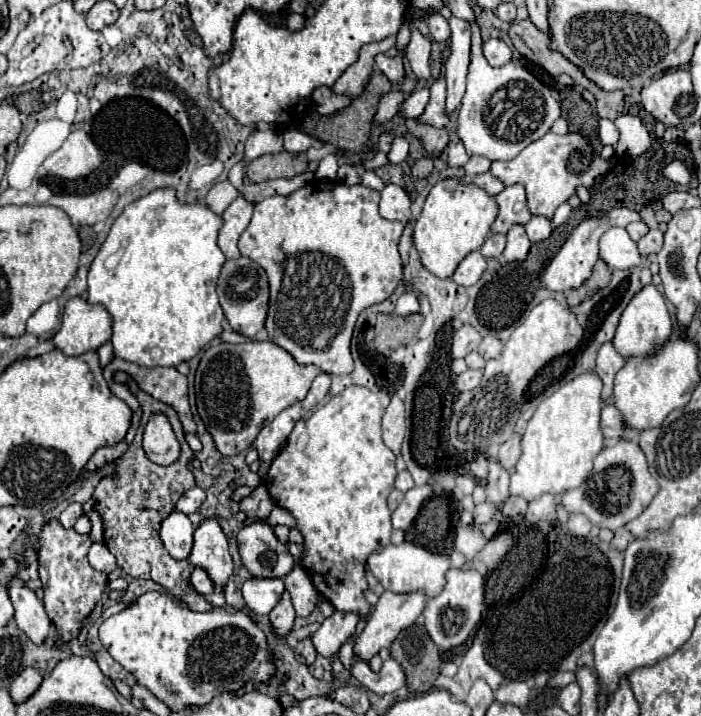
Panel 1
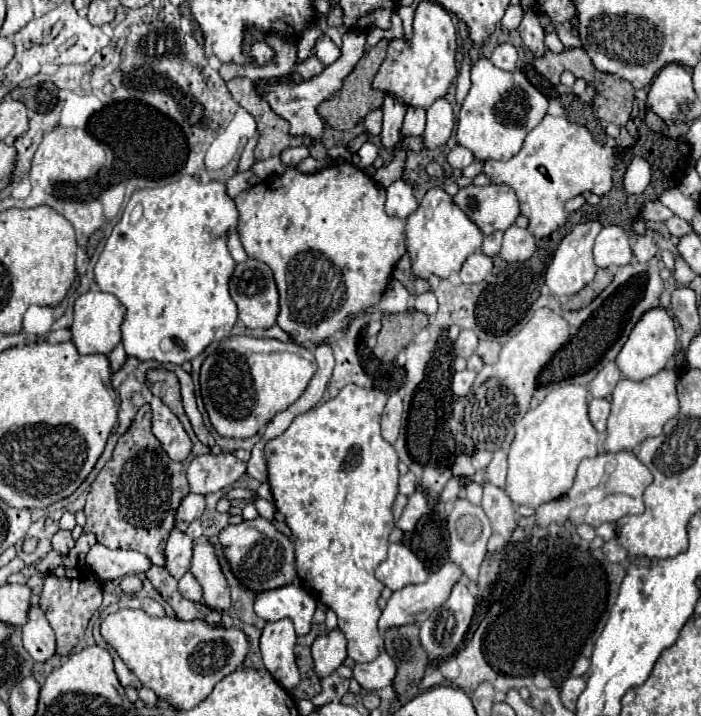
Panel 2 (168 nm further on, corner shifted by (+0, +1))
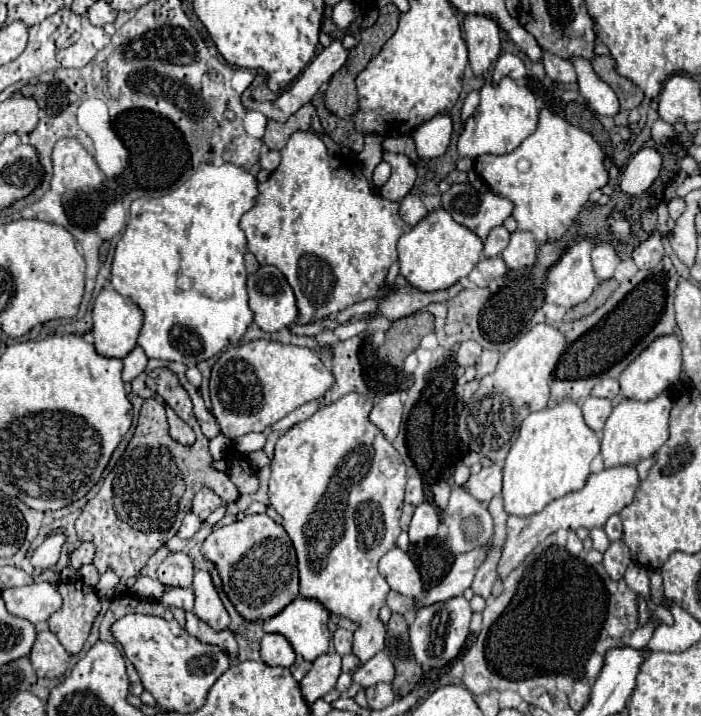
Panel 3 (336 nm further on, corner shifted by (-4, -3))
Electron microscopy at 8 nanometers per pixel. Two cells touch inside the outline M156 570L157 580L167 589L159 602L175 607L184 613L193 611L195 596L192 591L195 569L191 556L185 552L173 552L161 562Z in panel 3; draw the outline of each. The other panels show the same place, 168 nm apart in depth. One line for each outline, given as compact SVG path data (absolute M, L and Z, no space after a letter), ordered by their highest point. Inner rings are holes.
M173 552L161 562L156 570L157 580L164 587L188 588L192 587L195 569L191 556L185 552Z
M167 587L159 602L167 607L178 608L184 613L191 612L195 602L194 591L192 591L192 587L172 589Z

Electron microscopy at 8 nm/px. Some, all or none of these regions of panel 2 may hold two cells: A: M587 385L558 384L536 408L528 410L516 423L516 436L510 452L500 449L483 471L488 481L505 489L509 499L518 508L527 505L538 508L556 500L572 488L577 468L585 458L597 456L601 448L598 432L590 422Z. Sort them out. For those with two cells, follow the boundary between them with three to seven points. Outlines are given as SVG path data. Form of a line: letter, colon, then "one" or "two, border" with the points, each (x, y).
A: two, border (508, 454), (506, 471), (505, 488)

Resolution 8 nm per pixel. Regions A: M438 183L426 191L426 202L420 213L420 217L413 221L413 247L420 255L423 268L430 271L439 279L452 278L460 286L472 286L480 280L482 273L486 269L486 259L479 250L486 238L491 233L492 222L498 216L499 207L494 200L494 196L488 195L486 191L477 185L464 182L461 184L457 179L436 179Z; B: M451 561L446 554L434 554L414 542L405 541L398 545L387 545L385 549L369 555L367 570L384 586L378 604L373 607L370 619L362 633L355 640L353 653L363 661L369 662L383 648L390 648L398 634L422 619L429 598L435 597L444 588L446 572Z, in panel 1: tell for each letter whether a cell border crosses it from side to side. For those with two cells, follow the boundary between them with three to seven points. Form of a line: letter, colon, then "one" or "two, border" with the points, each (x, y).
A: two, border (475, 251), (472, 250), (457, 265), (451, 277)
B: two, border (384, 590), (411, 592), (420, 589), (428, 598)

